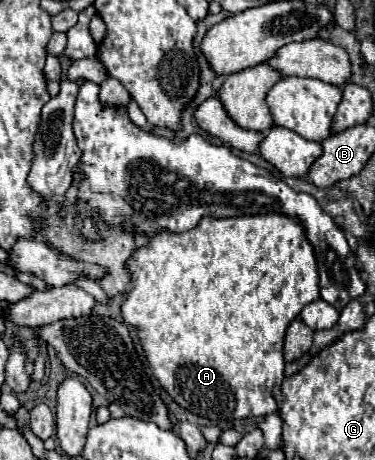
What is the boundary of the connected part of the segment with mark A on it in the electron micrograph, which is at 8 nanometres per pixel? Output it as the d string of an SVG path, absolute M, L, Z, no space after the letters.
M250 215L250 217L230 217L230 219L214 219L214 217L202 217L200 223L184 233L158 233L150 239L146 247L140 247L134 251L134 255L126 261L126 269L130 273L132 291L128 291L126 299L122 301L122 319L124 323L132 325L136 329L136 337L144 349L144 355L148 359L148 365L158 379L158 383L168 391L168 395L184 409L206 417L206 419L228 419L228 403L232 401L232 417L244 419L244 417L260 417L264 413L278 413L278 401L274 399L272 391L278 387L284 379L284 333L292 319L296 319L308 303L314 299L320 299L318 291L318 271L316 271L316 259L314 249L310 247L302 225L296 219L290 219L286 215Z

